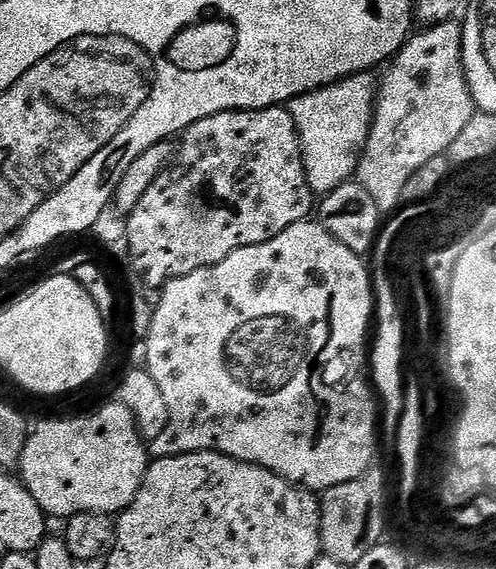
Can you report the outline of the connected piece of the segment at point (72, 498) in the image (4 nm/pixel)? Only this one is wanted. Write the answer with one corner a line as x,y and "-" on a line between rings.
113,401
113,403
106,404
101,411
96,411
93,415
84,415
81,419
48,419
45,423
38,424
37,427
33,426
21,455
18,475
24,480
24,487
32,494
34,501
38,501
38,505
44,510
45,516
61,515
61,517
67,517
87,511
101,511
104,515
115,516
117,513
126,510
134,501
134,497
144,480
144,472
147,471
149,462
150,455
146,450
145,440
141,439
139,431
136,430
136,422
130,413
130,409
126,409
124,404
119,401

